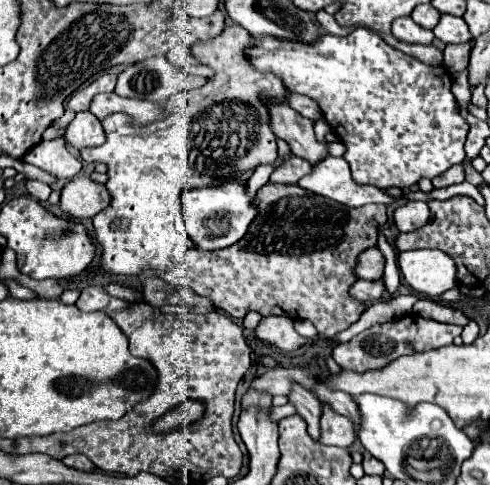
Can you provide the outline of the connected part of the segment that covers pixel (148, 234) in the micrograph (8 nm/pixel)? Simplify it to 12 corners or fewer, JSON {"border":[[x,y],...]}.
{"border":[[248,32],[192,46],[214,70],[162,118],[102,120],[92,218],[108,272],[166,270],[184,190],[276,162],[280,78]]}

